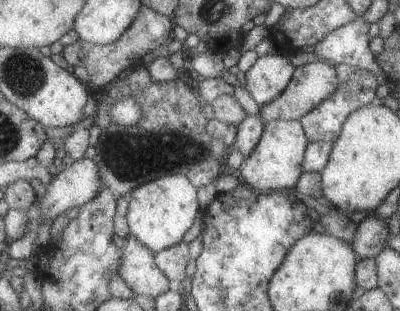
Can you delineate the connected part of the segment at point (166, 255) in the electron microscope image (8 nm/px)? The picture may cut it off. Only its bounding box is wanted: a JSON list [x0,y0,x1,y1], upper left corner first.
[155,241,190,287]

